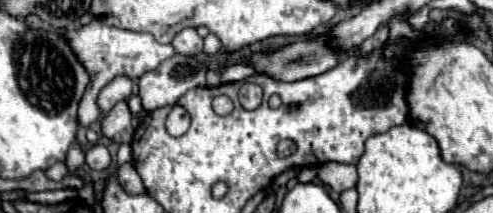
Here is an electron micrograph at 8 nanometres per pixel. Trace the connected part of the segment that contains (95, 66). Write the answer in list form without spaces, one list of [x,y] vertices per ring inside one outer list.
[[[93,19],[91,23],[87,23],[79,29],[67,29],[61,35],[65,35],[65,41],[69,43],[69,47],[73,47],[73,53],[77,55],[77,59],[81,59],[85,69],[91,73],[89,87],[85,89],[85,95],[79,103],[79,125],[91,125],[91,121],[97,121],[97,117],[99,117],[97,95],[117,75],[125,75],[125,77],[137,81],[143,73],[155,71],[165,59],[169,59],[175,53],[175,49],[171,45],[157,43],[153,39],[153,35],[149,35],[149,33],[135,33],[135,31],[119,29],[119,27],[103,23],[101,19]]]

